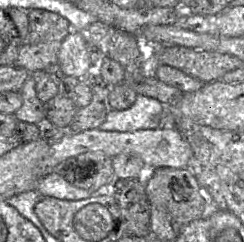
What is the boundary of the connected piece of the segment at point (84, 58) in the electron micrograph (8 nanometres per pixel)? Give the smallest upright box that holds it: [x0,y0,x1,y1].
[58,30,92,78]

